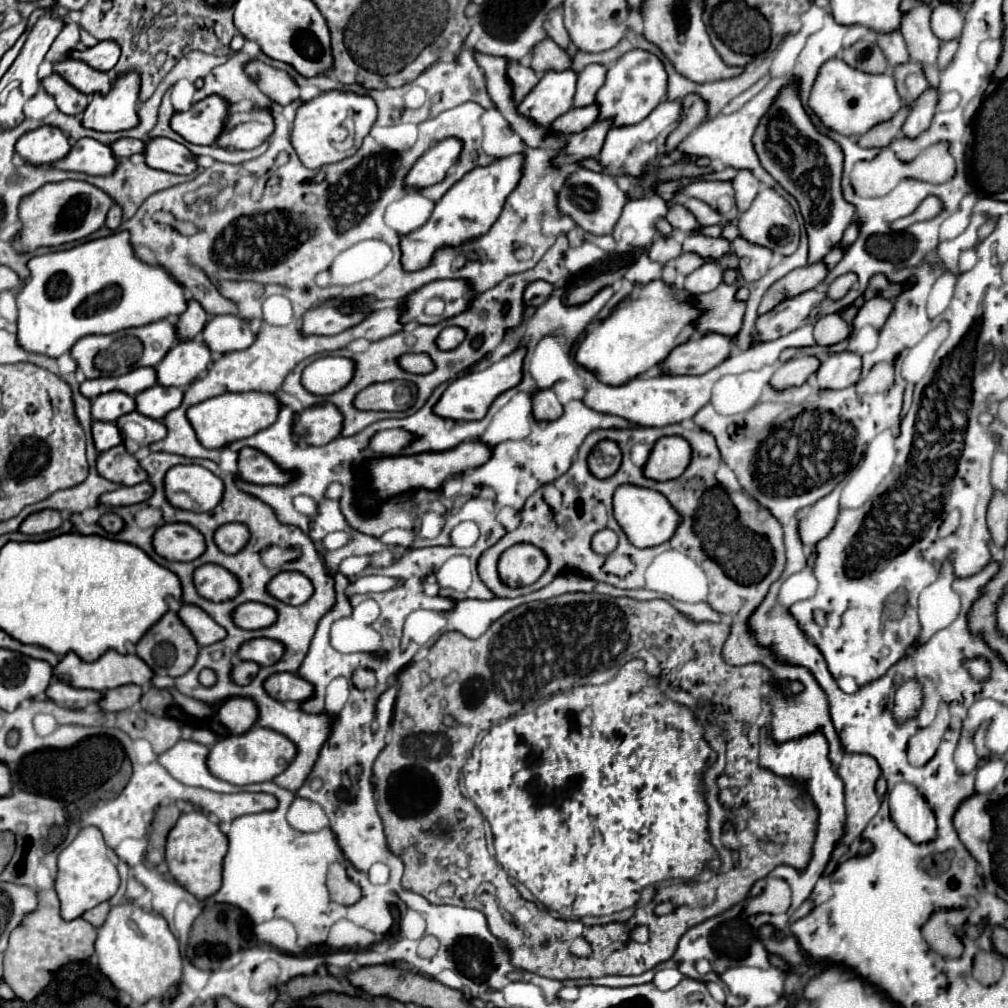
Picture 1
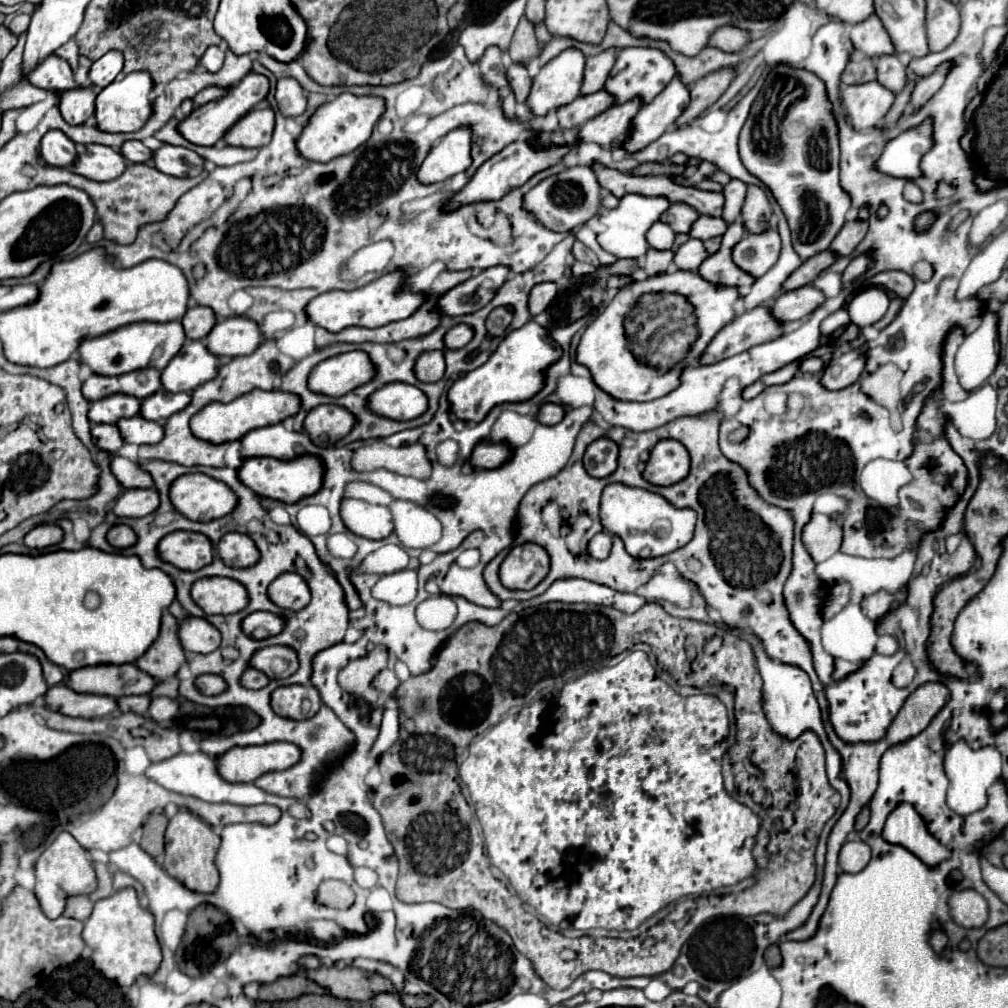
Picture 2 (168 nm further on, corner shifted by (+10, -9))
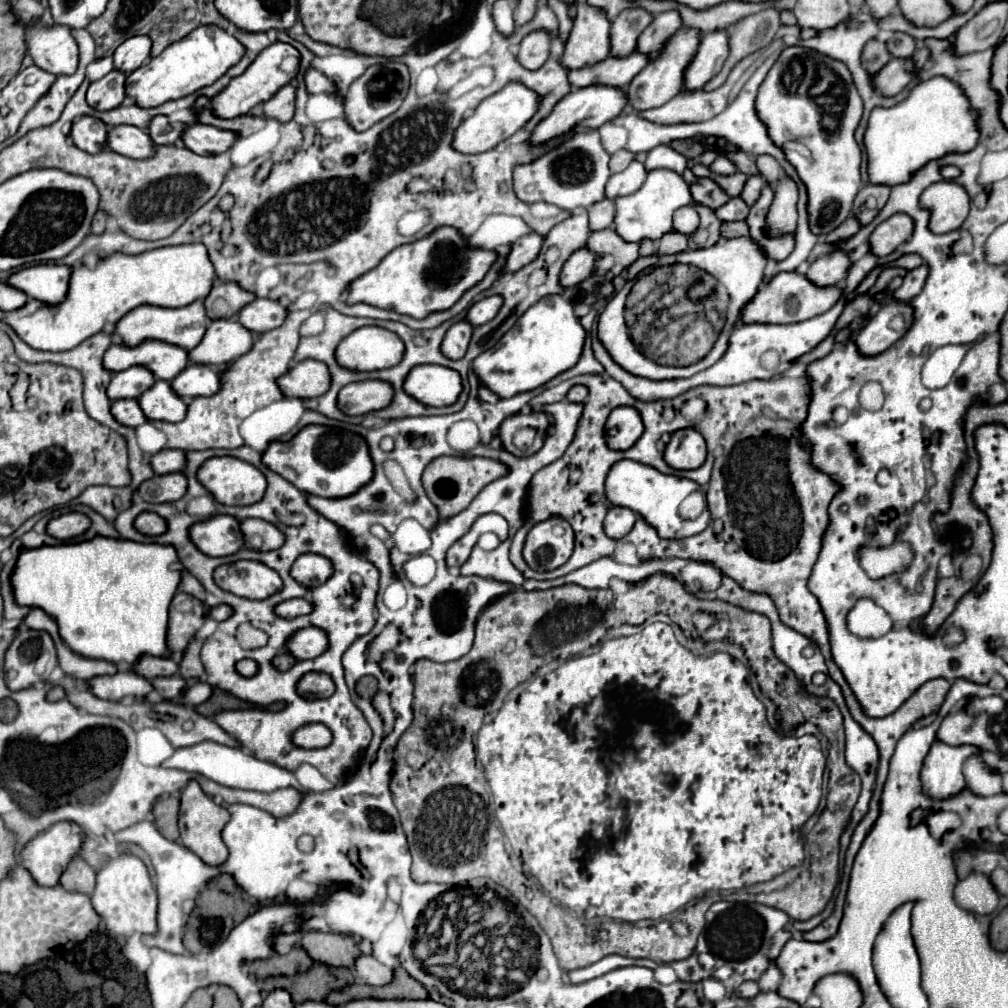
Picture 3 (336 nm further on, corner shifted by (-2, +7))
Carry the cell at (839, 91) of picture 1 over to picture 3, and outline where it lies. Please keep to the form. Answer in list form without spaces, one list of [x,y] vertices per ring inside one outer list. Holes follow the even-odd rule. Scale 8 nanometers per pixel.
[[[892,58],[876,76],[874,76],[874,88],[882,96],[896,96],[912,82],[914,64],[912,60],[896,60]]]

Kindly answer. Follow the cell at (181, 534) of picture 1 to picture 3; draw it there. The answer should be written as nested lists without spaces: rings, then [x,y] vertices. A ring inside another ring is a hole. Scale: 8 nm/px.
[[[212,516],[190,526],[190,540],[206,556],[230,556],[244,546],[240,522],[232,516]]]

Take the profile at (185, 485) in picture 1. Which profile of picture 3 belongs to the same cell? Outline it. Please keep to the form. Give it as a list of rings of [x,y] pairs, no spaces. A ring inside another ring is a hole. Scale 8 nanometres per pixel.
[[[232,456],[208,458],[196,476],[216,502],[228,506],[254,504],[266,490],[264,474],[256,466]]]

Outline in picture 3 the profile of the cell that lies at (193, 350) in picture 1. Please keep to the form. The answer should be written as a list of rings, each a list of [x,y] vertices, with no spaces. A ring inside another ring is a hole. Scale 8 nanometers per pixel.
[[[238,320],[210,322],[202,342],[188,352],[194,364],[224,366],[252,348],[254,336]]]

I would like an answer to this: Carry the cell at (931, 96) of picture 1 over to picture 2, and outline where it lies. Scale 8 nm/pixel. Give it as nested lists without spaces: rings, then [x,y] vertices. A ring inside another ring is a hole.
[[[944,62],[944,64],[940,64],[930,76],[926,76],[926,78],[922,78],[922,80],[918,82],[918,86],[914,88],[914,94],[912,94],[912,104],[914,104],[916,108],[920,108],[932,94],[936,94],[936,92],[940,90],[940,86],[944,84],[950,68],[952,68],[952,64],[950,64],[950,62]]]

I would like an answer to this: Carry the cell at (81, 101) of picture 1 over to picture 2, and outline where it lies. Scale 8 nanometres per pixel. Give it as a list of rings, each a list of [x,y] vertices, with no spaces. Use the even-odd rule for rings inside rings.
[[[94,86],[88,88],[74,88],[60,96],[60,112],[68,124],[84,124],[88,118],[94,116],[96,110],[96,90]]]

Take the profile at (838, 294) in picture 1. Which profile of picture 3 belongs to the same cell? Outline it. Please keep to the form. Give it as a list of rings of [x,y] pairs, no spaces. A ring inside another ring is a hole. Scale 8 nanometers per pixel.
[[[904,214],[890,216],[874,228],[870,234],[870,250],[874,256],[888,256],[896,246],[904,244],[912,236],[912,218]]]

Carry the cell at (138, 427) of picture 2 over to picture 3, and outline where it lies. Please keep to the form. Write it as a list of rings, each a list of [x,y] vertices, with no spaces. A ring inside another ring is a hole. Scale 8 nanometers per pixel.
[[[158,380],[148,392],[138,398],[138,404],[148,420],[180,422],[186,416],[186,404],[178,398],[168,382]]]

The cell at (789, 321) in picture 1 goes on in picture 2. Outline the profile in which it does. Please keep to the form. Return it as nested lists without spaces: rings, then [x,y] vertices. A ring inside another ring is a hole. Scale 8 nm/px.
[[[806,284],[802,288],[782,294],[770,310],[782,324],[786,324],[800,320],[806,314],[812,314],[824,300],[826,296],[818,288],[814,288],[814,284]]]

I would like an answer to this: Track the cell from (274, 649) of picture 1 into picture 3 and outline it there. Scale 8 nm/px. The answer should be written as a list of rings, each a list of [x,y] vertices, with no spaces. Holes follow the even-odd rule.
[[[302,628],[294,632],[288,642],[286,650],[296,658],[296,660],[310,660],[320,656],[328,648],[328,636],[320,628]]]

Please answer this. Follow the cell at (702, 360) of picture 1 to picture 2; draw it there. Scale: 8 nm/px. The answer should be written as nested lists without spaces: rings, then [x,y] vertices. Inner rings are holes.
[[[756,306],[736,316],[734,322],[724,326],[708,344],[702,362],[712,364],[722,358],[740,354],[756,344],[776,340],[784,334],[784,324],[780,324],[766,306]]]

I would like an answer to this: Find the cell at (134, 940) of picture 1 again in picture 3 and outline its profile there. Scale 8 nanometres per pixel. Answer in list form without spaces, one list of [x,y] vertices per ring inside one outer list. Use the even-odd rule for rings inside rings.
[[[122,854],[106,862],[106,866],[96,876],[96,890],[92,894],[92,906],[98,916],[104,920],[106,930],[118,938],[130,938],[134,932],[138,934],[156,934],[156,910],[158,910],[158,894],[150,880],[148,868],[144,862],[132,854]]]

